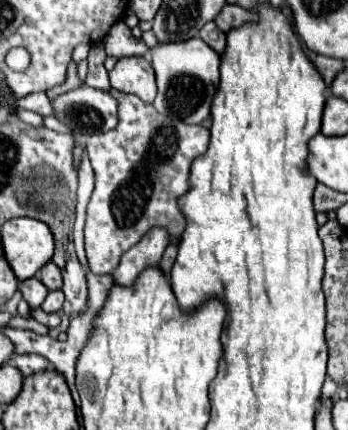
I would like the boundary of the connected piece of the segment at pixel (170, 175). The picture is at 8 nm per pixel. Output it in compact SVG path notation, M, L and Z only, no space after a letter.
M109 89L111 97L119 103L119 123L115 129L91 135L87 141L87 155L95 169L95 191L87 205L85 221L85 253L89 259L89 269L95 275L113 273L119 259L129 251L141 237L153 229L163 227L169 235L181 237L185 231L185 219L179 211L179 199L189 191L189 169L193 159L203 155L209 145L209 129L203 125L187 125L179 119L167 119L159 115L153 105L145 105L139 97Z

